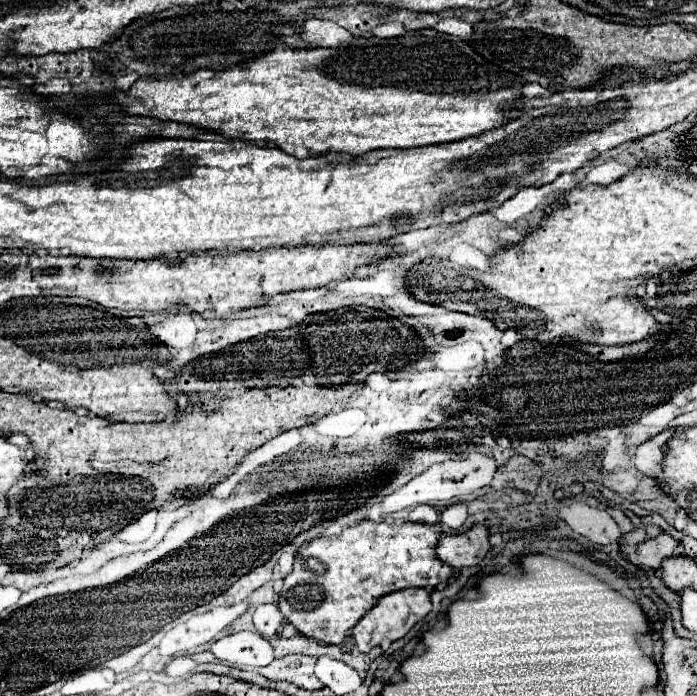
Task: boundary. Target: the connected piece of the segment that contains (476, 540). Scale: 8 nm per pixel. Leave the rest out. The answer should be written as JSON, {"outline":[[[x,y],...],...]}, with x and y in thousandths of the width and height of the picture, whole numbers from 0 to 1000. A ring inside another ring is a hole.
{"outline":[[[679,754],[670,766],[659,769],[633,769],[624,792],[627,800],[641,809],[644,815],[676,815],[693,806],[693,800],[702,792],[699,777],[699,757],[696,754]]]}

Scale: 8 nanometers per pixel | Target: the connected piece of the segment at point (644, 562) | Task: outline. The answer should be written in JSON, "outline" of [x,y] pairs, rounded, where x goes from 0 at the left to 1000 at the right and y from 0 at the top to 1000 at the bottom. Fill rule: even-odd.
{"outline":[[[951,766],[917,783],[894,783],[894,795],[900,797],[900,803],[905,803],[905,809],[934,818],[945,818],[951,803],[971,797],[974,789],[977,789],[977,777],[960,766]]]}

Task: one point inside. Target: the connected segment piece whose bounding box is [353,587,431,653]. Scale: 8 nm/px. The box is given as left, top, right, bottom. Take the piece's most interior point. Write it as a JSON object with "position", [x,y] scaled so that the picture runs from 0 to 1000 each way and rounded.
{"position":[567,882]}

